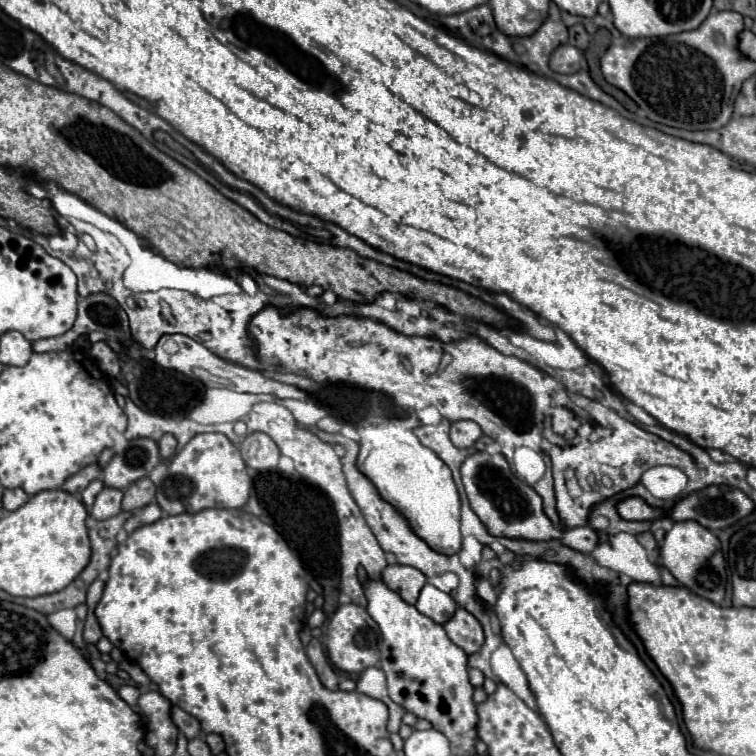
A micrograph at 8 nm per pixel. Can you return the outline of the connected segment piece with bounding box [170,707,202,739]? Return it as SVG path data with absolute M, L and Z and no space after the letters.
M174 707L174 709L170 711L170 715L172 715L174 725L176 725L188 739L194 739L194 737L200 737L200 735L202 735L200 723L198 723L192 715L188 715L186 711L182 711L180 707Z

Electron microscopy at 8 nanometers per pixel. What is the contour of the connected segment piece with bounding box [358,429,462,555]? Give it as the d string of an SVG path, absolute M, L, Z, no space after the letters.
M362 429L360 433L360 455L358 469L376 485L384 501L390 501L408 521L410 527L438 553L454 555L460 551L460 499L458 489L452 481L450 469L436 457L434 451L420 445L416 435L406 429Z

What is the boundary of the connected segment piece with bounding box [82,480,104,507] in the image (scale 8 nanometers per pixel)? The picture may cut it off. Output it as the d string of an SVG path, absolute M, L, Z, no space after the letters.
M95 480L83 491L82 502L86 507L91 507L98 493L103 489L104 485L100 480Z

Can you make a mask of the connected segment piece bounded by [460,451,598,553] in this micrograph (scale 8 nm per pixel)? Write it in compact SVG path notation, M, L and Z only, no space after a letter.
M476 451L466 457L460 467L462 483L466 489L466 497L470 501L472 511L480 517L484 527L492 537L508 537L508 539L528 539L528 541L560 541L562 545L590 553L598 543L598 533L590 525L572 527L572 529L558 529L546 517L542 509L542 497L518 475L510 471L510 463L502 453L486 453Z

